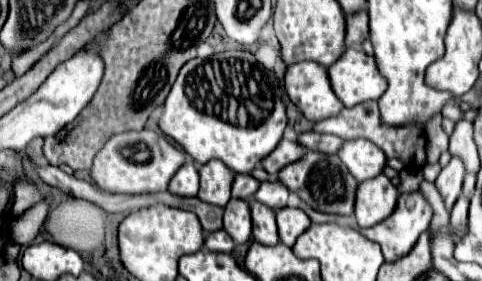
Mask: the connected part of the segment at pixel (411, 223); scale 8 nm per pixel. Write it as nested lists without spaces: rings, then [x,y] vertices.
[[[406,192],[400,194],[392,216],[362,232],[370,240],[380,242],[386,262],[394,262],[410,252],[418,236],[424,230],[428,230],[430,220],[432,220],[432,206],[424,198],[424,194]]]

